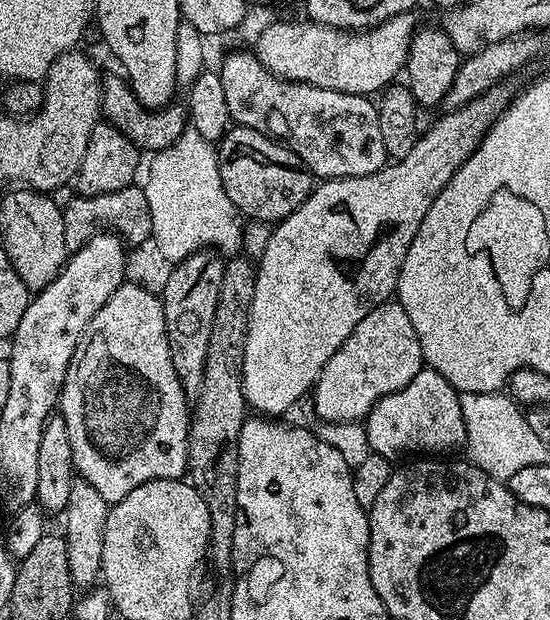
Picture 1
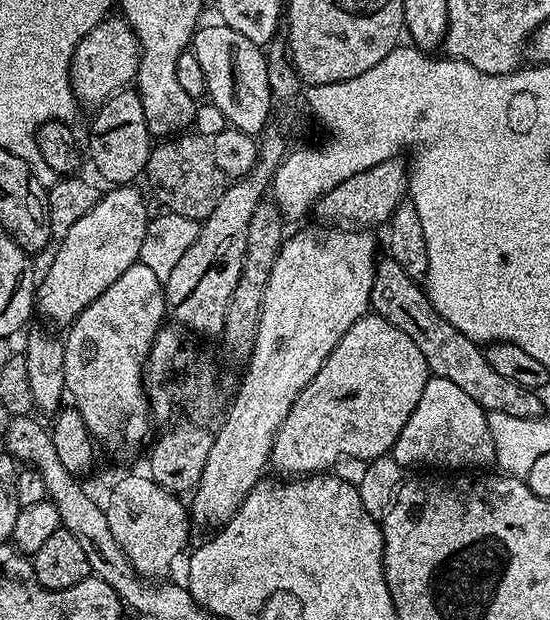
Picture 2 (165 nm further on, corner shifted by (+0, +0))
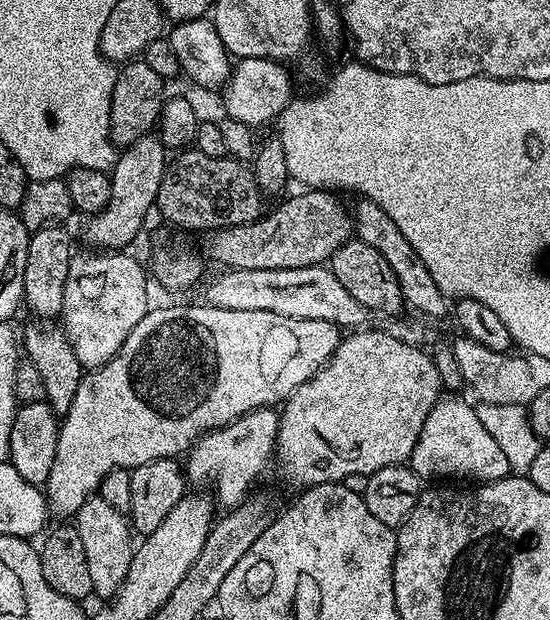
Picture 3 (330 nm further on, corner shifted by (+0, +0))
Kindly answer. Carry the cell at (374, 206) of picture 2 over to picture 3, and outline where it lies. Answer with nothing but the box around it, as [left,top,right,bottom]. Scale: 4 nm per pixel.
[208,190,354,270]

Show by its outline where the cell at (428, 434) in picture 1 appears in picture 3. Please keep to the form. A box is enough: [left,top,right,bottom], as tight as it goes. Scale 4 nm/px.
[410,394,512,482]

